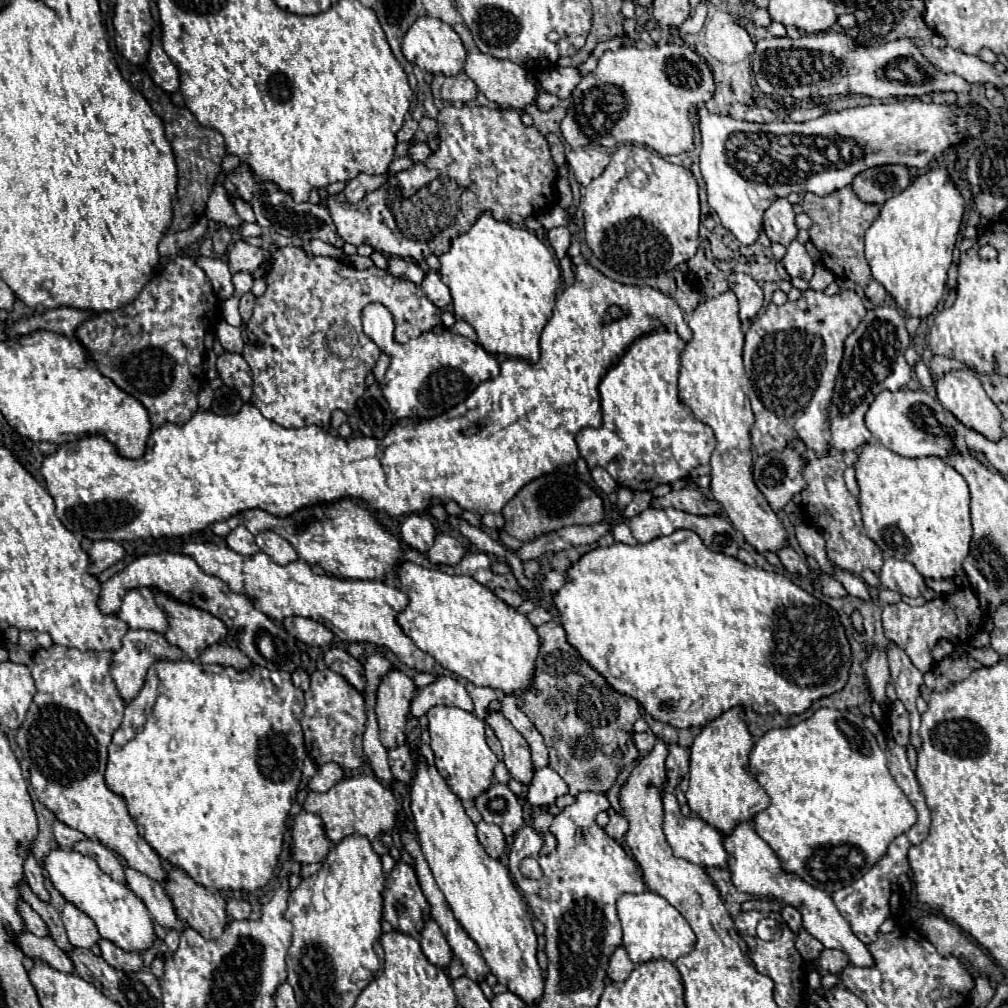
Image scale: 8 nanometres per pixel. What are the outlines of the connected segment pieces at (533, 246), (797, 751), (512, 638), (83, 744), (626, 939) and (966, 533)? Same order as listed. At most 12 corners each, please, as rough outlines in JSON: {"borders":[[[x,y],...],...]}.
{"borders":[[[485,212],[441,254],[455,316],[535,364],[561,286],[546,243]],[[863,716],[765,732],[755,832],[825,892],[917,812]],[[403,562],[403,632],[501,694],[531,688],[541,638],[471,576]],[[51,646],[15,740],[37,800],[163,884],[107,788],[109,652]],[[655,892],[617,912],[635,964],[691,954],[689,922]],[[865,444],[865,536],[921,576],[961,572],[965,478]]]}

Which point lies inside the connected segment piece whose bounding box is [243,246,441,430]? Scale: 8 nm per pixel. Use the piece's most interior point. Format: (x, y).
(309, 356)

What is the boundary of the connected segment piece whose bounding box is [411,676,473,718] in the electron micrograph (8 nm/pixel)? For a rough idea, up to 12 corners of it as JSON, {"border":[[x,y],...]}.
{"border":[[437,676],[419,688],[411,714],[421,718],[429,708],[457,706],[473,712],[463,684]]}

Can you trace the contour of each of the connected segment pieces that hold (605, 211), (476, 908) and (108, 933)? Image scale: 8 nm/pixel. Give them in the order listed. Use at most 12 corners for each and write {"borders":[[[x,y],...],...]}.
{"borders":[[[621,146],[581,202],[585,240],[645,278],[699,248],[691,170]],[[423,760],[411,812],[455,920],[497,982],[543,998],[531,912]],[[53,850],[45,870],[101,938],[143,954],[157,936],[143,900],[93,858]]]}

